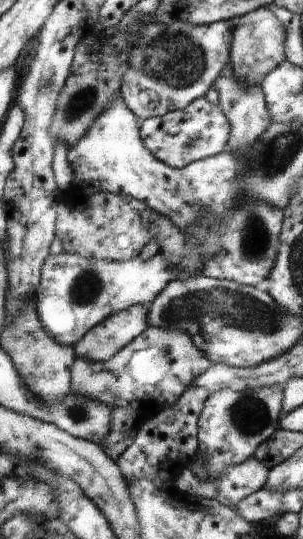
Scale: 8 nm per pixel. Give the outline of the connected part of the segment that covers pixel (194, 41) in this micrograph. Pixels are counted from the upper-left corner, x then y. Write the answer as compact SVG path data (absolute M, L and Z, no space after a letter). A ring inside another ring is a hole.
M187 21L170 25L152 22L143 28L129 55L129 70L122 78L124 104L140 122L152 117L162 118L168 112L182 110L206 96L229 62L234 21L200 25Z

